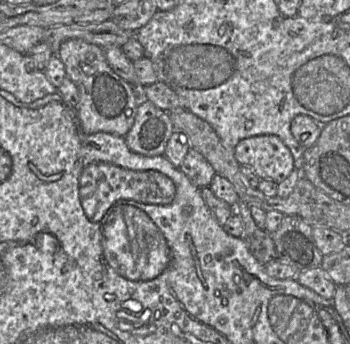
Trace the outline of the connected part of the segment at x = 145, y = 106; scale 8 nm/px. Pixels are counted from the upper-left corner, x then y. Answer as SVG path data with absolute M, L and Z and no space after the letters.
M142 98L134 123L124 139L129 149L137 154L163 155L167 142L174 131L169 113Z

